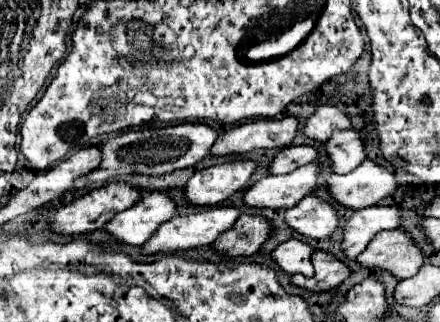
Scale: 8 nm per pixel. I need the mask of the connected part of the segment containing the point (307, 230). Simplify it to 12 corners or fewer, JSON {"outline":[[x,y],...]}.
{"outline":[[316,196],[288,208],[284,222],[314,240],[338,226],[336,210]]}

